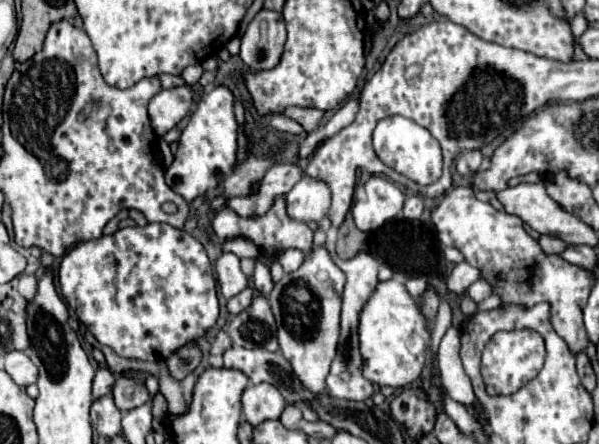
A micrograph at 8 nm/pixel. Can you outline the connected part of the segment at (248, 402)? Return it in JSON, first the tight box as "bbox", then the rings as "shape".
{"bbox":[243,383,285,427],"shape":[[[271,383],[247,385],[243,391],[243,415],[253,427],[267,419],[279,419],[285,409],[285,399]]]}

